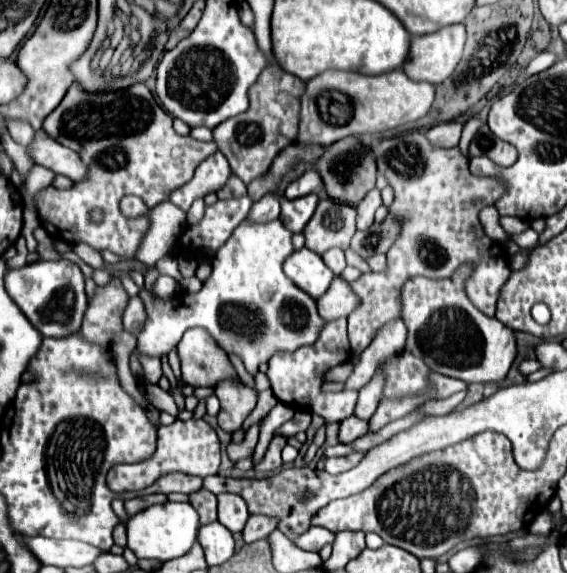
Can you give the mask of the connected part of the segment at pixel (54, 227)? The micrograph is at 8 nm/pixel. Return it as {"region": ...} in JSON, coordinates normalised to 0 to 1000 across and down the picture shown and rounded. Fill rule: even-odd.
{"region":[[[132,145],[118,159],[111,176],[101,183],[101,190],[90,201],[83,201],[83,208],[76,211],[76,229],[122,260],[143,257],[139,274],[157,291],[157,309],[153,309],[153,316],[132,319],[125,330],[97,330],[93,323],[72,330],[62,340],[62,358],[65,358],[72,393],[97,417],[111,417],[118,424],[143,424],[146,421],[146,424],[157,424],[171,438],[192,435],[206,449],[228,452],[228,455],[238,452],[238,442],[256,414],[256,403],[263,400],[263,379],[242,379],[242,382],[217,379],[210,368],[213,344],[217,340],[242,340],[256,351],[256,358],[263,365],[270,365],[273,358],[295,351],[309,330],[316,330],[323,319],[330,319],[337,312],[344,291],[358,277],[376,271],[383,260],[383,253],[376,246],[358,250],[340,239],[312,236],[305,225],[302,201],[291,197],[277,183],[277,176],[270,173],[259,148],[242,148],[242,145],[220,159],[203,159],[203,162],[146,162],[146,155]],[[171,361],[182,365],[182,372],[185,372],[182,389],[157,386],[157,372]]]}

